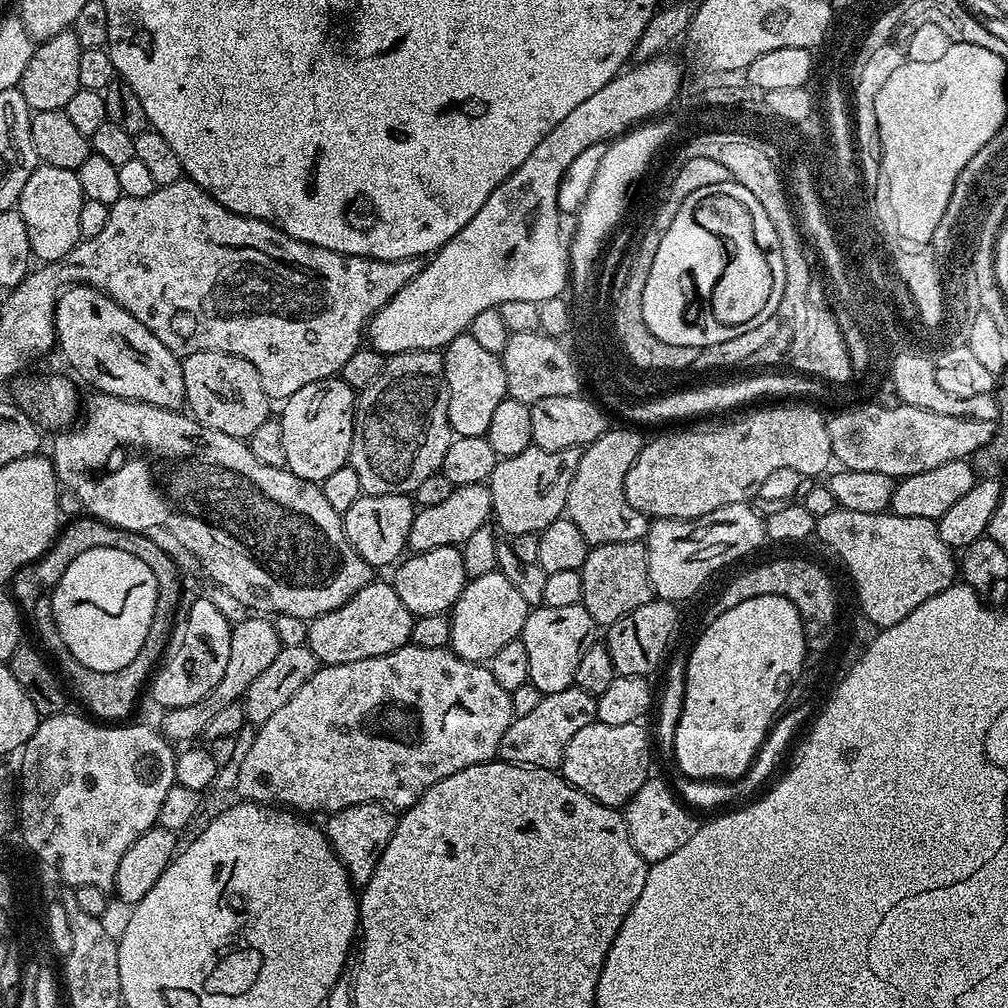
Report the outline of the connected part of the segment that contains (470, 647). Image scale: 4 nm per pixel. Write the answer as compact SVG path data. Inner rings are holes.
M500 571L468 580L462 594L456 599L456 605L450 609L451 651L455 652L458 658L475 664L491 662L494 654L498 654L498 650L502 650L506 642L517 639L523 633L529 611L522 594L514 590L514 585Z

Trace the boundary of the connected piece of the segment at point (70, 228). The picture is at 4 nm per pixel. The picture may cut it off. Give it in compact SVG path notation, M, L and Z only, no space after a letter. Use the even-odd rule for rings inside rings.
M40 164L26 178L18 201L18 211L22 222L26 222L26 234L30 234L33 257L40 262L51 262L69 256L80 243L82 237L78 230L78 217L84 205L82 186L75 171L49 164Z

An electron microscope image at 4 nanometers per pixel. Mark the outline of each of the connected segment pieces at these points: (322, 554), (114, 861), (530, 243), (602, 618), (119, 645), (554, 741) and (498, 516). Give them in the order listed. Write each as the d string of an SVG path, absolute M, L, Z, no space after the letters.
M93 391L92 397L82 404L82 419L75 426L61 431L60 436L52 444L50 459L56 470L56 479L63 487L68 488L82 502L84 512L95 516L97 520L105 520L119 528L131 532L147 533L150 526L166 526L182 546L186 546L188 556L200 559L204 572L220 588L225 588L240 604L245 604L248 610L256 614L290 614L294 618L313 621L316 617L330 610L338 610L362 586L374 579L374 569L350 546L344 533L344 518L341 512L334 510L330 502L326 502L323 487L317 481L298 478L298 474L288 471L287 467L266 466L266 462L258 462L258 458L248 449L245 441L234 438L230 434L222 434L218 430L210 430L205 424L199 424L191 415L180 410L159 408L153 404L143 404L137 400L123 400L105 392Z
M65 710L57 716L43 717L34 734L25 742L22 749L24 757L20 760L20 780L18 776L18 828L20 824L27 851L36 855L41 865L47 865L49 869L54 870L56 876L60 875L68 883L65 885L93 884L108 890L112 888L114 874L118 874L118 862L122 862L122 854L126 854L126 850L130 850L130 846L134 846L134 842L142 834L146 834L146 830L157 827L162 802L166 798L166 793L176 783L176 752L173 745L155 727L147 728L144 724L132 724L133 722L109 726L107 723L84 716L75 716L72 710Z
M661 54L655 60L646 60L632 66L636 68L621 71L620 75L606 82L602 90L590 94L586 102L570 110L570 114L566 114L566 118L562 118L562 122L558 122L558 126L554 126L554 130L550 130L550 134L534 146L534 154L530 154L530 158L526 158L526 162L522 162L510 178L501 182L486 202L482 202L482 210L478 210L478 214L474 214L474 218L470 218L470 222L466 222L466 226L462 226L450 242L443 244L421 267L417 276L406 282L406 286L402 286L402 290L398 290L398 294L382 306L382 310L372 315L366 329L371 347L385 354L443 350L450 341L471 329L474 314L482 314L482 310L499 308L501 304L519 300L539 305L541 300L561 295L569 287L569 241L566 234L564 238L564 220L556 201L559 183L567 167L582 150L594 143L616 140L633 126L663 113L681 95L680 68L668 58Z
M635 540L589 547L588 557L580 567L579 574L582 578L584 609L598 626L618 622L618 618L630 614L630 610L638 610L638 606L654 596L648 569L648 549Z
M95 548L86 550L86 554L78 554L78 558L66 566L66 574L62 574L56 587L51 589L50 599L56 629L62 642L66 642L66 650L70 650L70 654L90 670L117 672L138 658L138 650L142 650L146 634L150 634L158 602L158 582L154 580L154 570L150 570L142 558L126 554L126 550Z
M578 687L558 690L558 694L541 695L538 707L531 714L522 714L506 726L498 753L499 759L506 764L523 768L546 768L556 770L564 763L566 746L570 738L582 730L582 726L597 723L596 696Z
M535 446L522 450L522 454L514 454L497 459L492 477L487 480L490 498L492 499L492 516L494 524L505 537L511 538L518 534L539 534L550 522L561 519L568 507L570 482L574 482L574 474L578 470L580 461L580 448L567 448L566 450L542 450Z

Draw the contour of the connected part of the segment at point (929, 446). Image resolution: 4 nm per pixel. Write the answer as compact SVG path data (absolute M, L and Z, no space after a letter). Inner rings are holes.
M901 402L893 403L893 408L863 404L845 407L836 412L837 416L827 417L835 463L850 470L874 470L874 474L893 478L922 474L922 470L934 470L942 462L972 458L996 433L997 425L990 421L934 414Z

